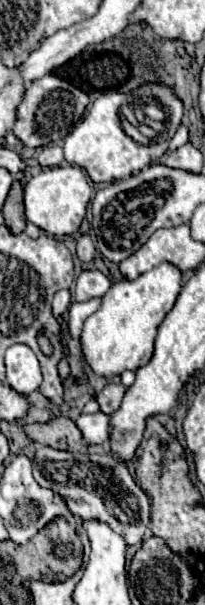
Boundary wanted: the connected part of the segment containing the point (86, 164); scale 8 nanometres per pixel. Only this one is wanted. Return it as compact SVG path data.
M104 91L92 107L87 109L82 118L72 126L70 132L64 138L63 153L64 159L72 165L78 165L86 169L92 181L116 181L126 179L134 171L140 171L142 167L150 165L152 161L160 159L168 151L168 143L154 143L154 145L138 145L132 141L124 131L118 117L120 105L126 103L126 95L118 91Z

